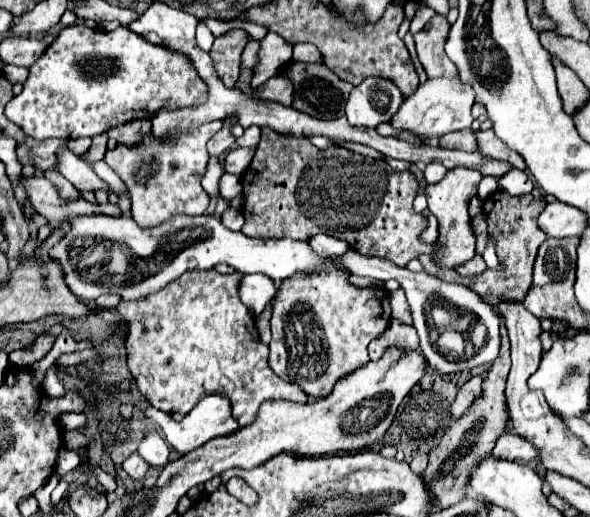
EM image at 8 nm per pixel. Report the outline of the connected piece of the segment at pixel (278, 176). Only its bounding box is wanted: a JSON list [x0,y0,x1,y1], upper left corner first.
[242,130,432,266]

